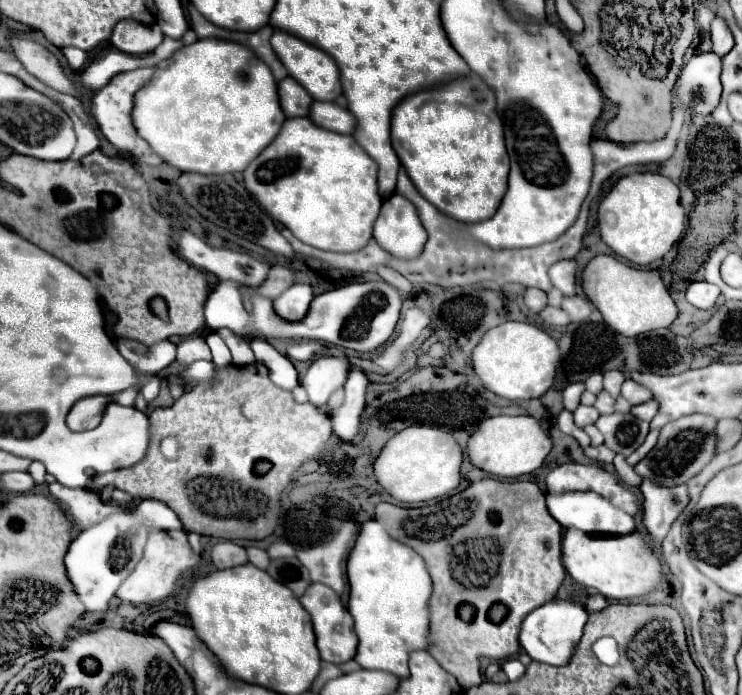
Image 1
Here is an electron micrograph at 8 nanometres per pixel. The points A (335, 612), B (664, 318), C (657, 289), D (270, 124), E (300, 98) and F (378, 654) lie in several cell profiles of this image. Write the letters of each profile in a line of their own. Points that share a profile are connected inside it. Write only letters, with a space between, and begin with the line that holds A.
A
B C
D
E
F

